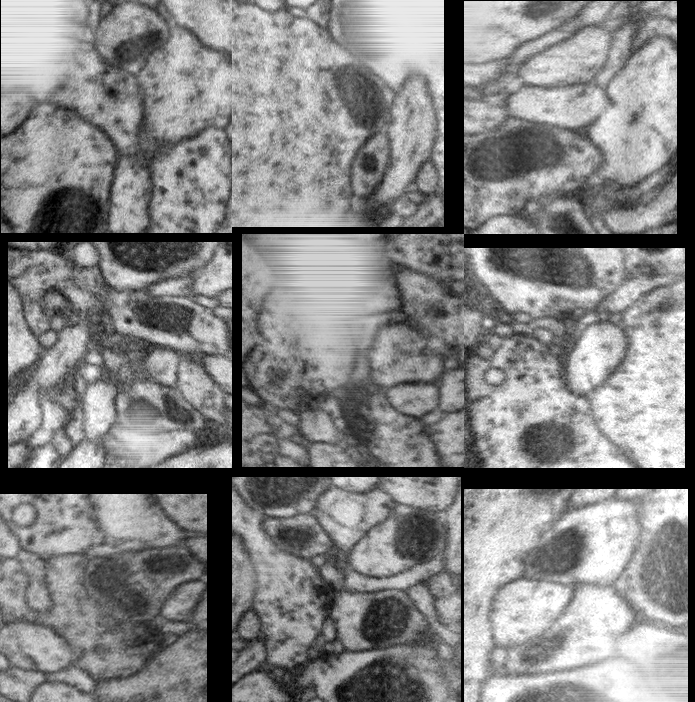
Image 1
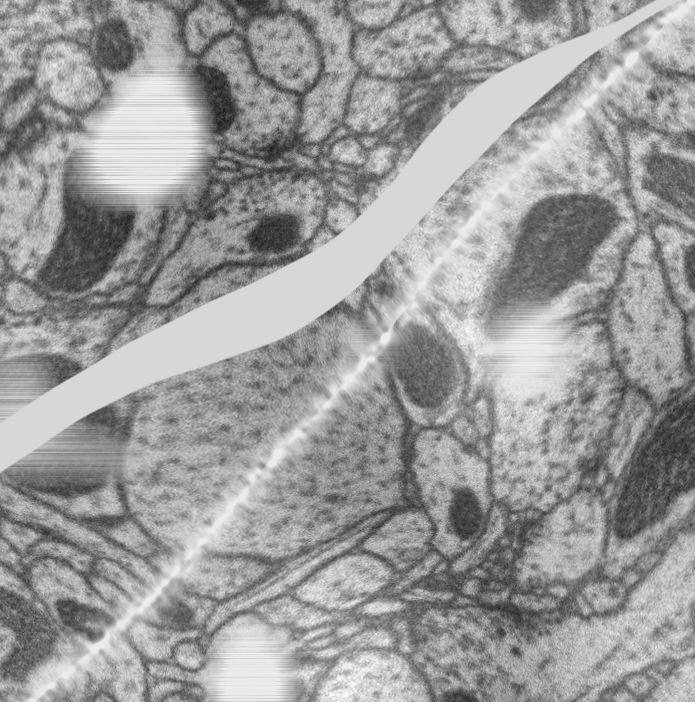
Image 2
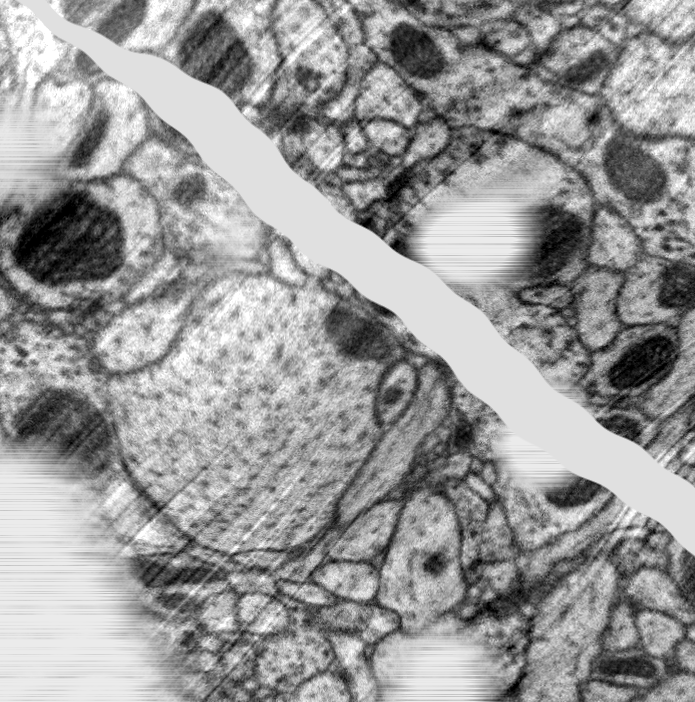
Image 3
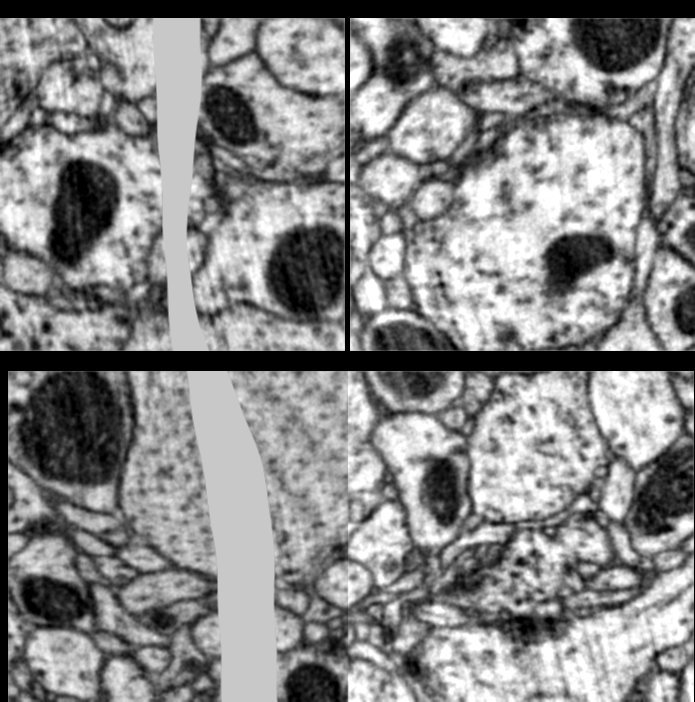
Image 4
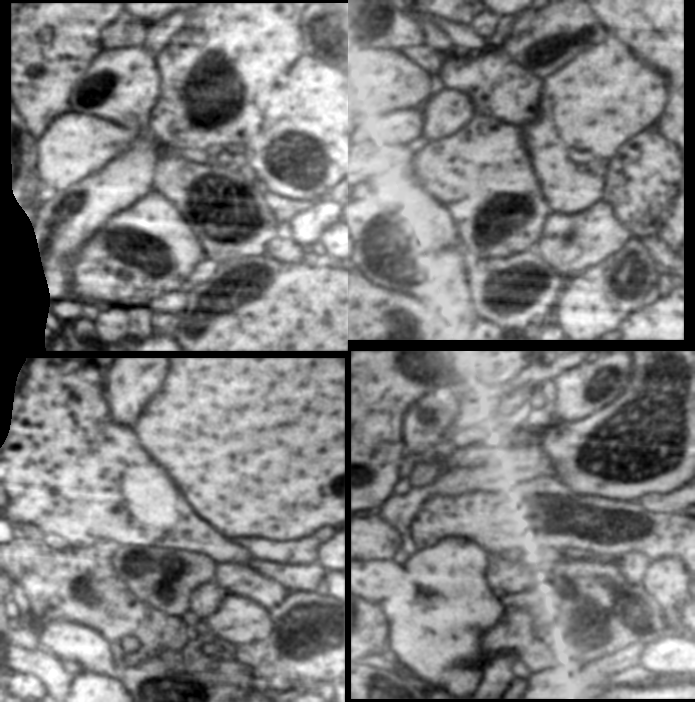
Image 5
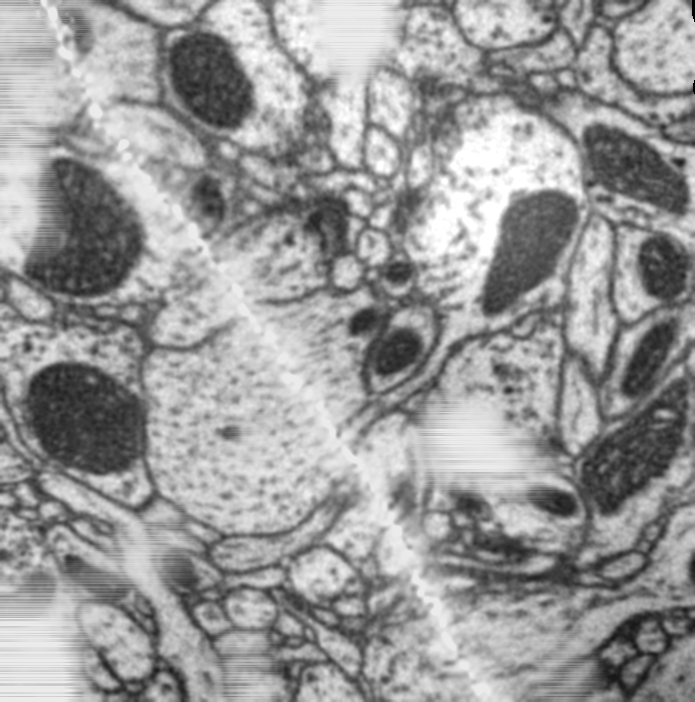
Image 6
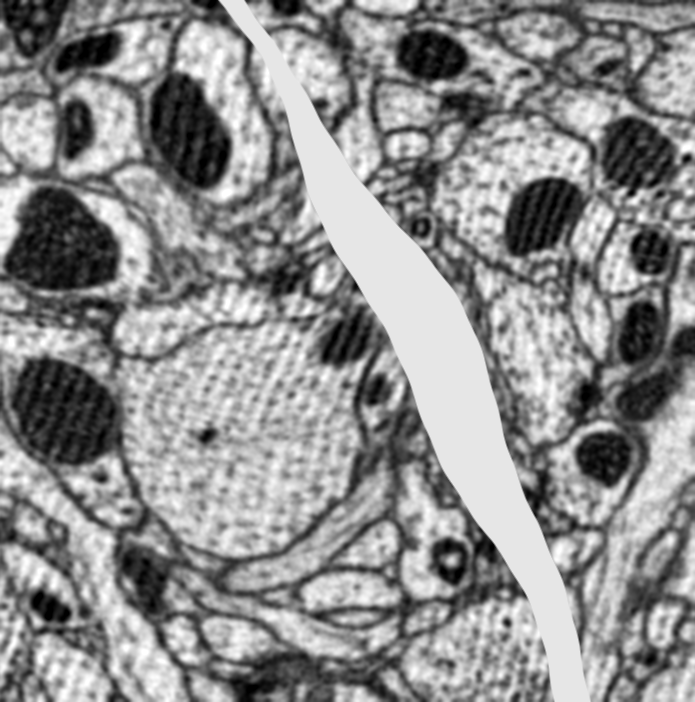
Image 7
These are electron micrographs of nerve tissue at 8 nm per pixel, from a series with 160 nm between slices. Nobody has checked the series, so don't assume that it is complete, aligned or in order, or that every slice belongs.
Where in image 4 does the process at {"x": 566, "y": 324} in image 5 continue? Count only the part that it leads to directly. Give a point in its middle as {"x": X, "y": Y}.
{"x": 683, "y": 309}

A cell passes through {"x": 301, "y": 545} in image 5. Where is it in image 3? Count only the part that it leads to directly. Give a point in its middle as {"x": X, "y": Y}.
{"x": 267, "y": 561}

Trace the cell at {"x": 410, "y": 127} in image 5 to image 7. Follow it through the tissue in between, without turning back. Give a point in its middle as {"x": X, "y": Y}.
{"x": 410, "y": 144}

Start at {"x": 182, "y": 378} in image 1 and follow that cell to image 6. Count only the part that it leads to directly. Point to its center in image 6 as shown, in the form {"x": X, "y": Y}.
{"x": 651, "y": 639}

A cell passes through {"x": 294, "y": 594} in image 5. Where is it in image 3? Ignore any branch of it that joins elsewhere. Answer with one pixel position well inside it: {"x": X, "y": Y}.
{"x": 303, "y": 650}

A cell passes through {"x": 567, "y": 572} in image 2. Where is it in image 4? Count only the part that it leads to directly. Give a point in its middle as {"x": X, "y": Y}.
{"x": 529, "y": 575}

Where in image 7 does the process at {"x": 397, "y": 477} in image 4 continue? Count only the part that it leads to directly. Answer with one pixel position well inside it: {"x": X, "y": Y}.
{"x": 439, "y": 564}

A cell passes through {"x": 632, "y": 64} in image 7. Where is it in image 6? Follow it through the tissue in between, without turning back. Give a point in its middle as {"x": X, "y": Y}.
{"x": 597, "y": 78}

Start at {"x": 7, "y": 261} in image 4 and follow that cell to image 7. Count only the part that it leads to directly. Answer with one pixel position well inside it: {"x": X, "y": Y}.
{"x": 2, "y": 294}

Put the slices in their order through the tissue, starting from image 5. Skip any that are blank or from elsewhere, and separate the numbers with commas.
5, 1, 3, 7, 6, 2, 4

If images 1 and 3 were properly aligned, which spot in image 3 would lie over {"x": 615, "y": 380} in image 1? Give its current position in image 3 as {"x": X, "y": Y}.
{"x": 135, "y": 393}

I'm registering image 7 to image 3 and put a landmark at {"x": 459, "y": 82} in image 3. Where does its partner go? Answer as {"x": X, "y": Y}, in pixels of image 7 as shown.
{"x": 483, "y": 77}

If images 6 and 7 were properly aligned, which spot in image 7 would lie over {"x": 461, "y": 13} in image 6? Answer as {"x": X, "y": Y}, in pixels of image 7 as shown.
{"x": 500, "y": 30}

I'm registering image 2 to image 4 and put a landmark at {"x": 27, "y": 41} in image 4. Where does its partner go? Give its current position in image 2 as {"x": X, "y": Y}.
{"x": 27, "y": 17}

